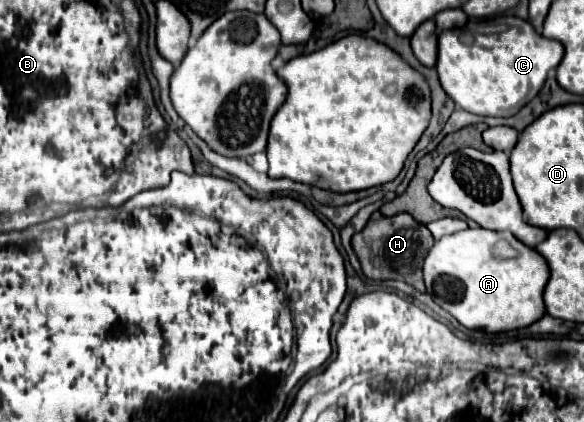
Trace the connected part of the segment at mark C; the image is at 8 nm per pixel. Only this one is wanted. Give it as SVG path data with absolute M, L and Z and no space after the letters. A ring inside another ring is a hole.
M501 16L489 22L495 24L495 32L479 34L469 28L441 32L435 68L443 90L459 108L479 116L515 116L541 90L547 72L557 68L563 46L539 36L527 20L517 16Z

